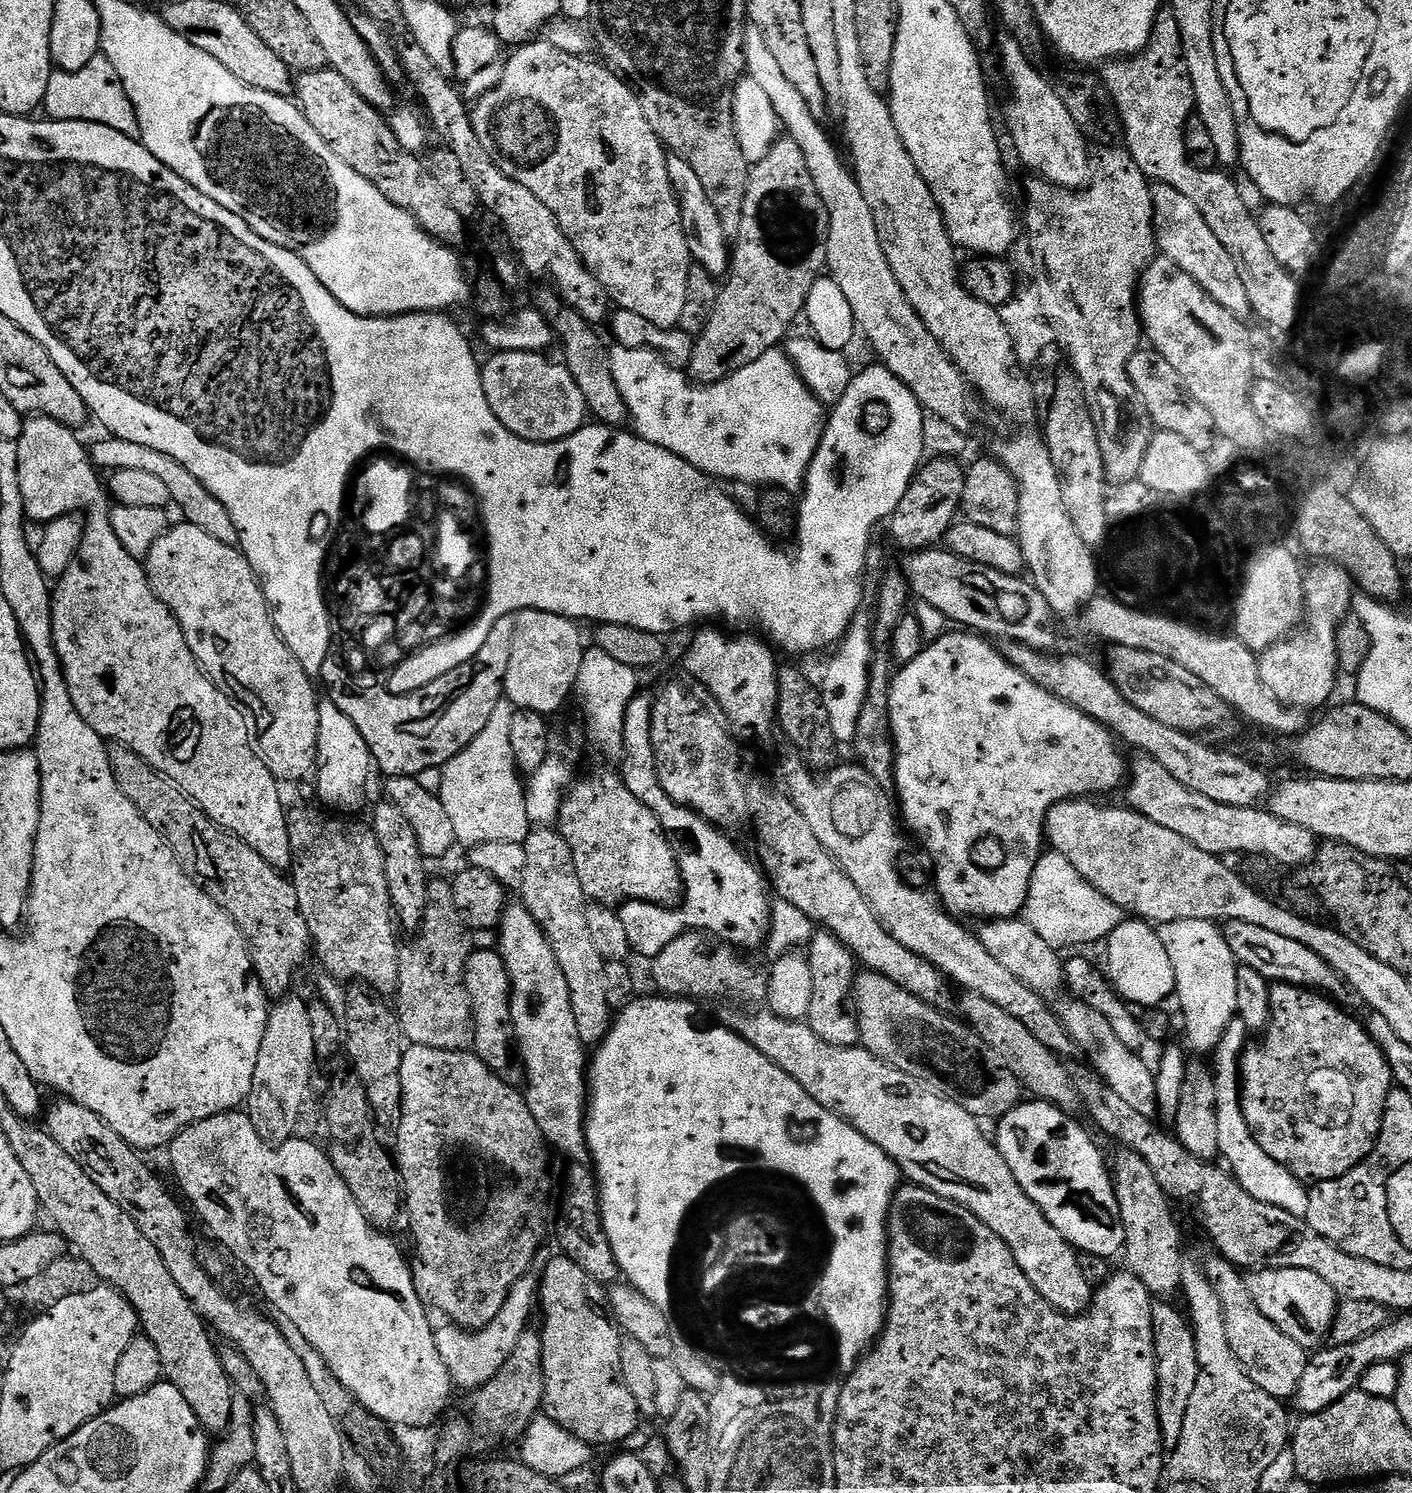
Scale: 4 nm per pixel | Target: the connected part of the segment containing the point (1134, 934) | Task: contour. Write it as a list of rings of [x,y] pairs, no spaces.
[[[1125,918],[1108,935],[1106,947],[1108,947],[1106,975],[1112,981],[1112,986],[1116,989],[1116,992],[1122,999],[1127,1000],[1129,1005],[1137,1006],[1136,1004],[1141,1004],[1144,1010],[1155,1009],[1164,1004],[1162,1002],[1167,996],[1171,997],[1175,993],[1176,975],[1174,974],[1174,966],[1170,962],[1170,954],[1166,954],[1166,946],[1162,946],[1159,931],[1151,923],[1139,918]]]

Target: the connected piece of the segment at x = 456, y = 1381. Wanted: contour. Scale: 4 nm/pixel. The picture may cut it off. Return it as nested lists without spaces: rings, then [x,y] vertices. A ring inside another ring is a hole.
[[[543,1255],[536,1256],[526,1270],[526,1274],[522,1274],[522,1278],[514,1282],[514,1290],[510,1290],[506,1302],[502,1302],[502,1310],[498,1310],[498,1318],[494,1318],[494,1322],[490,1322],[484,1328],[469,1330],[458,1328],[455,1324],[448,1322],[445,1323],[445,1328],[435,1329],[438,1354],[442,1362],[446,1362],[448,1372],[452,1376],[452,1383],[457,1389],[481,1388],[486,1382],[490,1382],[490,1378],[494,1378],[494,1374],[498,1374],[498,1370],[502,1370],[506,1358],[510,1358],[522,1334],[529,1331],[528,1319],[531,1318],[532,1311],[534,1313],[537,1311],[540,1283],[547,1265],[548,1260]]]

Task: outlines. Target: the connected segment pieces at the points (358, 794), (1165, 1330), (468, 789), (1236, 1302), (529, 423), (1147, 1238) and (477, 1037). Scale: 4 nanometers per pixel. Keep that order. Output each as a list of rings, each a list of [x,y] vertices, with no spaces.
[[[323,699],[319,706],[318,742],[316,743],[318,796],[325,807],[336,812],[356,810],[363,802],[368,790],[370,770],[374,761],[366,740],[354,722],[342,713],[332,700]]]
[[[1156,1302],[1152,1306],[1152,1329],[1154,1330],[1154,1350],[1156,1351],[1156,1409],[1158,1410],[1158,1426],[1164,1439],[1165,1449],[1178,1446],[1178,1438],[1182,1438],[1182,1425],[1186,1423],[1186,1409],[1190,1407],[1190,1397],[1194,1394],[1194,1386],[1198,1386],[1198,1350],[1192,1326],[1187,1315],[1172,1305],[1172,1302]]]
[[[500,700],[498,706],[494,706],[494,714],[490,714],[490,722],[486,722],[482,734],[478,734],[478,738],[474,738],[470,746],[466,746],[450,763],[444,765],[439,773],[440,788],[438,787],[442,806],[446,806],[446,815],[454,826],[457,845],[476,844],[467,863],[478,870],[486,870],[486,874],[494,874],[494,878],[498,878],[498,882],[502,882],[502,886],[509,890],[519,890],[522,878],[526,878],[526,850],[523,843],[530,831],[525,785],[514,762],[514,750],[510,746],[510,718],[516,711],[509,700]]]
[[[1212,1254],[1209,1260],[1203,1261],[1204,1273],[1210,1278],[1214,1290],[1218,1290],[1218,1298],[1222,1301],[1222,1310],[1226,1318],[1226,1338],[1230,1338],[1230,1350],[1238,1358],[1238,1362],[1246,1370],[1246,1374],[1266,1394],[1281,1402],[1293,1399],[1298,1390],[1298,1382],[1302,1382],[1302,1374],[1306,1374],[1306,1366],[1310,1355],[1309,1349],[1298,1346],[1294,1338],[1282,1334],[1262,1310],[1250,1298],[1247,1279],[1241,1269],[1231,1264],[1225,1256]]]
[[[497,352],[483,361],[482,390],[486,390],[486,402],[490,402],[490,410],[494,410],[494,418],[523,440],[535,444],[558,442],[579,428],[584,427],[589,419],[588,403],[582,398],[582,390],[578,390],[578,382],[574,382],[574,374],[559,359],[547,360],[549,357],[542,352]]]
[[[1126,1147],[1119,1149],[1116,1157],[1111,1157],[1110,1171],[1112,1174],[1112,1185],[1118,1198],[1118,1210],[1122,1214],[1122,1230],[1126,1230],[1124,1239],[1123,1259],[1128,1259],[1127,1271],[1136,1275],[1146,1286],[1146,1290],[1156,1298],[1172,1298],[1172,1295],[1181,1291],[1182,1266],[1186,1259],[1184,1253],[1184,1240],[1180,1237],[1180,1224],[1172,1213],[1173,1201],[1162,1190],[1158,1178],[1154,1178],[1154,1170],[1146,1166],[1146,1158],[1134,1150]]]
[[[477,947],[468,955],[464,971],[464,985],[472,1003],[472,1025],[474,1038],[472,1048],[476,1056],[502,1078],[502,1082],[523,1085],[526,1073],[518,1051],[516,1030],[512,1021],[512,983],[506,970],[506,962],[499,951]]]

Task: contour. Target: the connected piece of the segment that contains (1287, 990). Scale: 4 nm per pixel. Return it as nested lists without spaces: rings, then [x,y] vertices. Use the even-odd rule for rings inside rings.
[[[1272,984],[1270,1022],[1257,1039],[1261,1040],[1257,1044],[1256,1041],[1249,1043],[1240,1059],[1240,1105],[1249,1130],[1254,1134],[1258,1146],[1262,1146],[1262,1150],[1266,1150],[1266,1154],[1270,1154],[1270,1158],[1274,1158],[1274,1162],[1286,1166],[1286,1170],[1290,1170],[1290,1174],[1294,1174],[1299,1180],[1305,1182],[1342,1178],[1342,1174],[1354,1170],[1354,1166],[1361,1164],[1372,1153],[1376,1139],[1380,1137],[1386,1098],[1392,1093],[1394,1087],[1392,1071],[1386,1062],[1383,1050],[1372,1041],[1367,1027],[1361,1021],[1359,1024],[1348,1012],[1351,1011],[1345,1010],[1335,1000],[1313,989],[1299,988],[1293,984]]]

